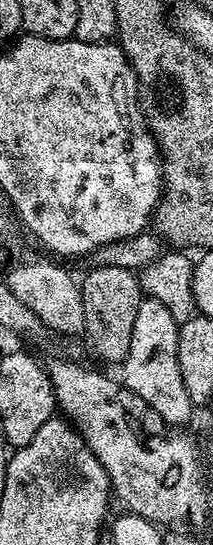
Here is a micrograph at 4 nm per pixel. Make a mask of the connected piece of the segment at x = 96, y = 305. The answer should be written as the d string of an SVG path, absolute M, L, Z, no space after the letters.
M119 267L89 268L86 276L81 276L82 300L84 301L84 339L90 342L90 347L106 363L121 365L126 362L128 348L132 346L132 329L136 325L136 309L140 309L143 301L142 284L139 276L128 269Z

